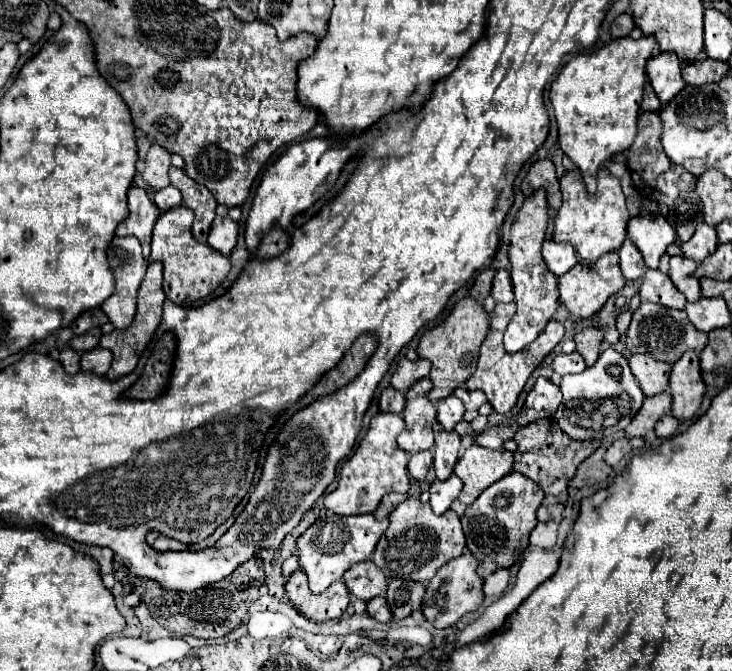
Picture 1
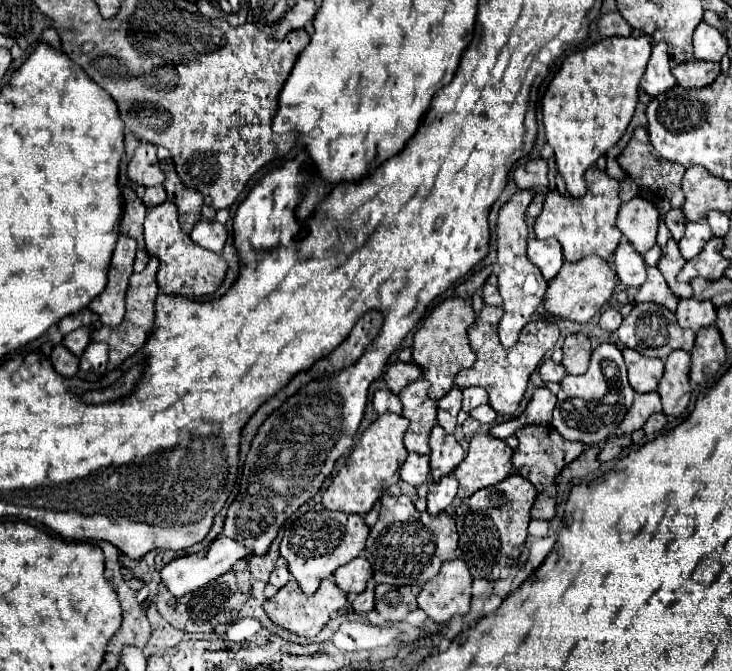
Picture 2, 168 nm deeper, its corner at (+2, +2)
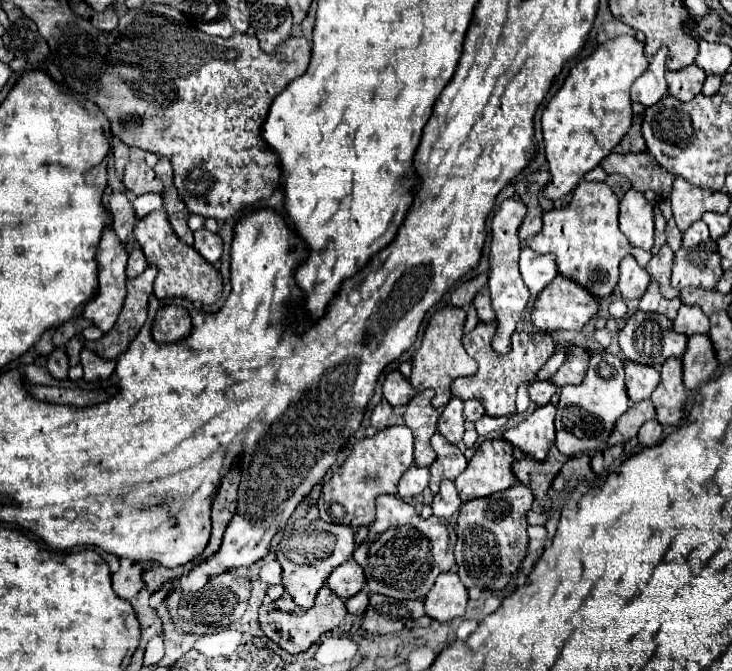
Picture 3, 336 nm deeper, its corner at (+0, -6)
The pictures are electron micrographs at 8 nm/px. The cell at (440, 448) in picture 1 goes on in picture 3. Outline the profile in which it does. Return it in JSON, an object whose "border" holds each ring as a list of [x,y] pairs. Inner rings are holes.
{"border":[[[439,433],[433,435],[431,445],[433,445],[435,453],[437,453],[437,459],[435,459],[435,463],[429,467],[429,471],[431,471],[429,489],[431,489],[431,493],[435,495],[435,493],[439,491],[441,479],[451,479],[451,481],[453,481],[459,473],[465,471],[467,459],[465,459],[463,451],[461,451],[457,445],[449,443],[449,441],[443,439]]]}

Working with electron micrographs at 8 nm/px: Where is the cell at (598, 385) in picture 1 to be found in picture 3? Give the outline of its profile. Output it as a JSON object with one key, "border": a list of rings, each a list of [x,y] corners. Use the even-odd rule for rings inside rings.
{"border":[[[593,353],[589,369],[581,385],[567,385],[561,389],[561,401],[557,405],[555,429],[557,429],[557,449],[567,455],[591,455],[607,443],[615,421],[627,411],[629,397],[623,381],[623,361],[611,353]]]}

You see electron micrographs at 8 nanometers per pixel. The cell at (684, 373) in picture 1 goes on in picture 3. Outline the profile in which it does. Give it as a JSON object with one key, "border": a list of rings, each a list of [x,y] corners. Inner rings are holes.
{"border":[[[671,357],[661,367],[661,381],[657,389],[651,395],[651,401],[655,399],[655,411],[657,421],[661,425],[675,427],[683,419],[683,405],[687,399],[683,379],[681,379],[681,359]]]}

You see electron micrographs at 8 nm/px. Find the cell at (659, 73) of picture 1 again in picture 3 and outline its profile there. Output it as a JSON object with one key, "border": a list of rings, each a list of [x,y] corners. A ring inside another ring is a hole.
{"border":[[[661,47],[653,61],[649,63],[647,71],[635,79],[635,83],[631,85],[631,99],[637,103],[643,103],[645,107],[655,105],[665,93],[667,93],[667,83],[665,83],[665,59],[667,59],[669,51],[667,47]]]}

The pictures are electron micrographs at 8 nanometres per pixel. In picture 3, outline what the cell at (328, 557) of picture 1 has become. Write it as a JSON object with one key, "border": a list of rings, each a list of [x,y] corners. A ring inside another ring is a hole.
{"border":[[[321,519],[317,521],[307,521],[305,527],[301,523],[295,523],[295,529],[283,529],[279,533],[279,545],[277,545],[277,561],[283,567],[283,587],[285,591],[293,597],[293,601],[303,607],[311,609],[317,591],[323,587],[327,581],[329,573],[345,563],[355,549],[355,539],[353,539],[353,529],[335,525],[335,523],[325,523]]]}

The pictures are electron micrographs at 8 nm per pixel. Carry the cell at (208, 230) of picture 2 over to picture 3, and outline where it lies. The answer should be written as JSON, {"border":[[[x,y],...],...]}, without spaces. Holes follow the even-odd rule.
{"border":[[[199,229],[193,233],[195,235],[195,243],[193,247],[209,261],[209,263],[217,263],[221,259],[221,253],[223,253],[223,241],[217,233],[211,233],[207,229]]]}

